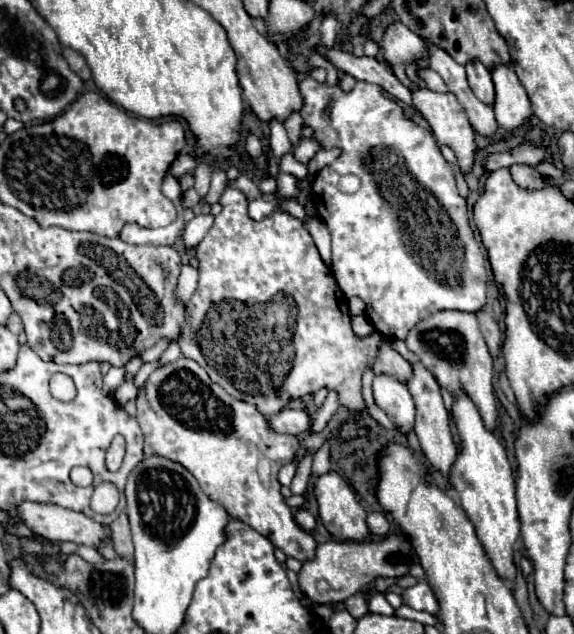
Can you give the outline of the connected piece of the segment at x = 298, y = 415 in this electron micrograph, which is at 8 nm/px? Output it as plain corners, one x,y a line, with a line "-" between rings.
284,408
278,414
270,416
268,422
270,422
272,430
276,430
280,434
294,434
294,436
298,436
298,434
310,430
310,420
308,420
308,414
304,410

